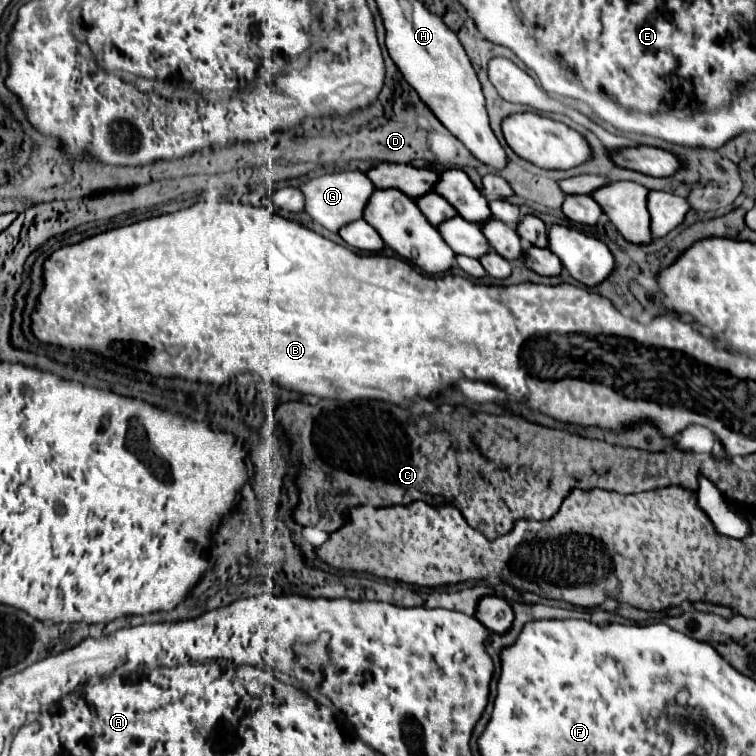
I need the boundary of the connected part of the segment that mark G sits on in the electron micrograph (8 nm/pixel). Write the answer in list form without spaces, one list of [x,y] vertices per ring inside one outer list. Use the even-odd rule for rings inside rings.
[[[346,170],[346,172],[334,172],[324,174],[312,180],[306,180],[300,186],[300,192],[304,196],[304,212],[330,232],[338,232],[344,224],[362,218],[362,210],[374,192],[374,184],[368,180],[364,172],[358,170]]]

